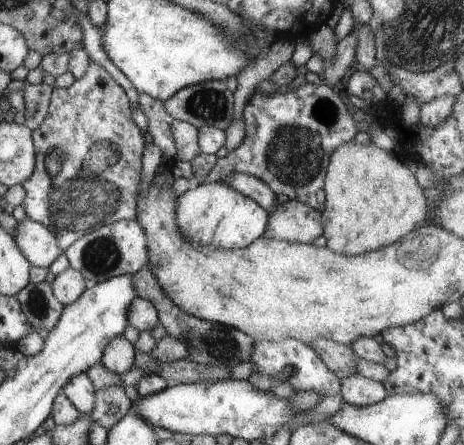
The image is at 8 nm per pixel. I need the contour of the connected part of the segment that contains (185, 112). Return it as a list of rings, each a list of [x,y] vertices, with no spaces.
[[[212,80],[196,84],[178,91],[170,99],[163,102],[166,111],[174,120],[188,122],[194,127],[201,128],[204,126],[212,126],[222,131],[226,131],[233,122],[235,114],[235,99],[233,92],[228,89],[224,82]]]

